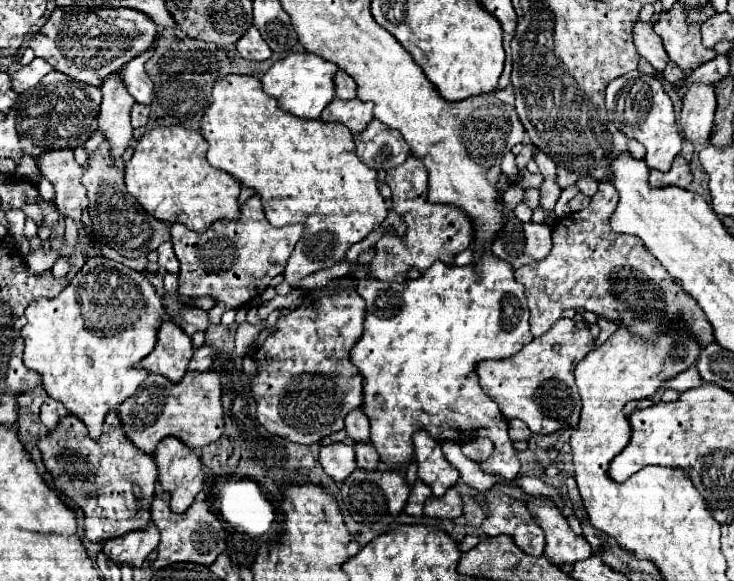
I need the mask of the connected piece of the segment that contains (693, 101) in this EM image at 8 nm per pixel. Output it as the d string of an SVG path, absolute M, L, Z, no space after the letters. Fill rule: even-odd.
M691 84L685 92L679 122L693 146L709 146L715 106L715 84Z

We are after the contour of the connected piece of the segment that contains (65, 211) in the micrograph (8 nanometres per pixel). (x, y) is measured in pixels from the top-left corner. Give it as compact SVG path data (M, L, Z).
M51 150L51 154L43 154L39 158L41 176L47 178L55 186L55 206L63 216L71 216L79 222L81 212L87 208L87 190L81 184L83 168L75 162L73 152L69 150Z

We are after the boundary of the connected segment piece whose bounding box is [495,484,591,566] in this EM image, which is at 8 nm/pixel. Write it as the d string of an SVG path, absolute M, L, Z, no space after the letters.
M497 484L495 490L501 492L509 492L511 496L527 502L535 522L543 528L545 536L547 536L547 546L545 546L545 556L555 564L575 564L581 560L587 560L591 556L591 546L583 536L577 536L569 524L567 518L555 508L555 504L543 504L541 498L531 498L525 496L519 488L511 488L511 486L503 486Z

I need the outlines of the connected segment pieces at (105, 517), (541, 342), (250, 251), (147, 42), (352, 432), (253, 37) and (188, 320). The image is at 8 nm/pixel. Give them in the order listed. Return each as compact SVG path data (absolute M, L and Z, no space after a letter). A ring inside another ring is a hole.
M111 410L111 414L107 414L105 430L99 440L91 440L87 436L87 428L83 426L83 422L79 422L79 418L71 418L71 414L69 414L67 418L63 418L59 422L55 432L51 432L39 440L39 450L43 452L43 460L53 478L53 486L61 494L63 494L63 486L75 486L75 504L83 510L87 540L105 542L111 538L119 538L127 532L133 532L133 530L145 530L149 526L149 508L151 508L151 500L155 498L155 482L157 482L155 460L153 460L153 456L135 450L135 446L131 446L131 442L127 442L123 428L119 426L119 416L115 410ZM135 484L141 490L141 502L135 498L135 492L133 492Z
M561 318L549 332L545 332L543 336L539 336L533 342L529 342L527 346L523 346L515 356L511 356L507 360L479 362L475 372L479 376L479 384L481 384L483 392L499 404L499 408L507 420L519 418L527 424L527 428L531 432L547 436L557 430L577 426L579 412L581 412L581 398L579 398L579 390L575 386L573 370L575 370L577 362L581 362L593 348L595 348L595 340L591 338L589 328L579 328L575 324L575 320Z
M251 196L241 204L239 220L215 222L203 234L187 230L183 224L171 224L173 250L179 260L179 294L191 298L211 296L215 306L241 308L261 296L271 278L283 272L301 234L303 226L299 224L273 228L263 214L259 196ZM271 258L277 264L271 264Z
M63 6L55 8L47 24L29 38L29 48L37 58L43 58L53 70L71 76L73 80L101 86L103 80L121 70L131 58L143 54L157 38L157 26L139 10L131 8L85 8Z
M361 408L353 410L351 414L347 414L345 430L347 430L347 440L351 444L369 442L369 422L367 422L367 416L363 414Z
M253 26L247 30L247 34L237 42L237 52L241 58L245 60L267 60L271 58L271 50L269 46L263 42L259 30L255 30Z
M183 308L179 312L179 324L183 326L183 330L193 336L195 332L205 332L207 326L209 326L209 320L207 320L207 312L201 310L201 308Z

